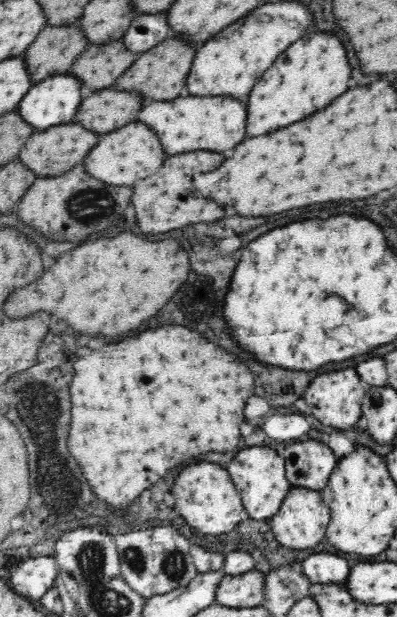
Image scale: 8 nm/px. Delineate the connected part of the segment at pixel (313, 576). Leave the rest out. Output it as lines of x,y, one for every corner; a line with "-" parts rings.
317,553
302,561
303,571
312,584
345,583
353,563
331,553

